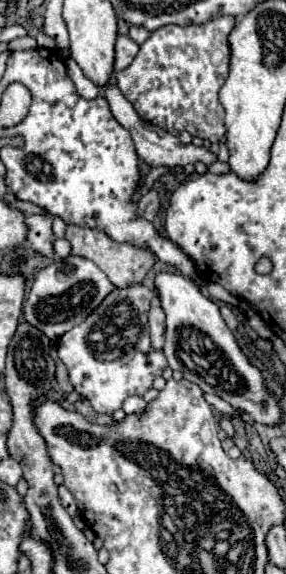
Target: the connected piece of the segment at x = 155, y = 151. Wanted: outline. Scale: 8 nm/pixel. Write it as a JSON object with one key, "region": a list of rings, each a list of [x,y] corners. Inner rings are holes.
{"region":[[[115,83],[103,85],[103,87],[101,87],[101,93],[103,93],[103,97],[107,99],[113,117],[131,133],[139,157],[141,157],[145,163],[149,163],[151,167],[159,167],[159,165],[169,165],[169,167],[181,165],[181,167],[185,167],[187,163],[197,163],[197,161],[203,161],[205,165],[211,165],[211,163],[217,161],[217,155],[211,153],[207,147],[195,147],[193,143],[191,143],[191,145],[183,145],[183,143],[179,141],[179,137],[169,135],[169,133],[163,131],[161,127],[151,125],[151,123],[145,123],[141,117],[137,117],[137,113],[133,111],[133,105],[125,99],[125,95],[119,91],[119,87],[117,87]]]}

